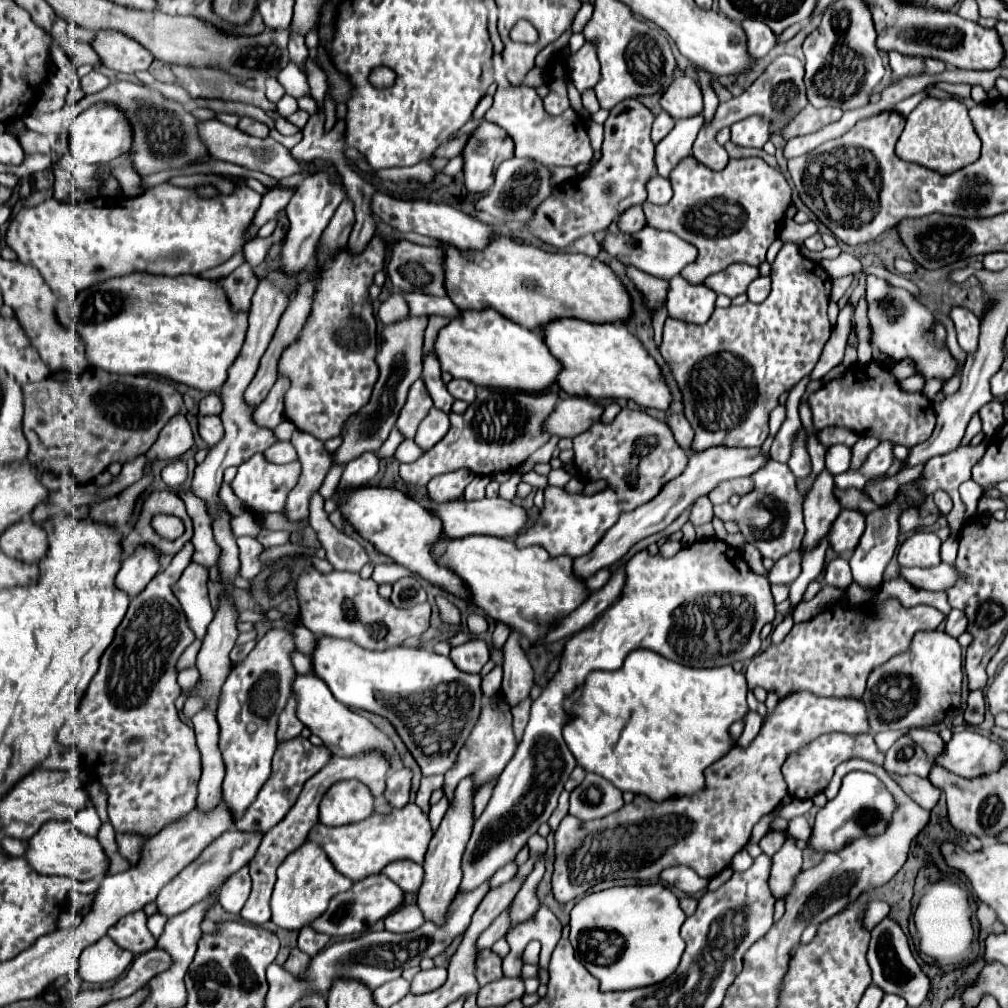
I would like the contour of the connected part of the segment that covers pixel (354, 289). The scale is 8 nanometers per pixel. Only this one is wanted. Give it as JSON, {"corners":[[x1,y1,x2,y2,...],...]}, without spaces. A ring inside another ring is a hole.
{"corners":[[374,237,366,251,362,255,350,255,346,249,342,249,330,263,326,263,326,269,316,279,316,295,312,313,298,335,298,339,282,353,278,371,280,375,288,375,292,381,292,387,288,389,284,403,284,417,292,421,298,429,314,435,320,441,328,441,332,437,338,437,342,431,344,421,358,413,370,399,374,383,378,379,378,365,376,365,376,319,372,315,372,303,368,299,368,287,372,285,374,273,384,267,386,257,386,243,380,237]]}

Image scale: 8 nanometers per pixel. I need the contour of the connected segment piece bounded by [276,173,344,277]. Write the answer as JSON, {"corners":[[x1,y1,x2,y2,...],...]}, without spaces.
{"corners":[[318,173,316,177,308,177,304,179,296,193,292,195,290,203,286,205,286,215,290,219,290,229,288,229,288,235,284,239,284,245,282,245,282,251,280,255,276,257,276,271,278,273,284,273,284,275,290,275,290,277,296,277,308,263,310,259,314,257,316,253,316,245,320,241,320,235,322,231,326,229,326,223,330,223,334,211,338,209,338,205,344,201,344,191,330,183,326,179,326,173]]}

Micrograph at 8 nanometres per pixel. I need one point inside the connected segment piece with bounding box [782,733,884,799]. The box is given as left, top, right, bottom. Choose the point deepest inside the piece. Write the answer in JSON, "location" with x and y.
{"location":[807,774]}

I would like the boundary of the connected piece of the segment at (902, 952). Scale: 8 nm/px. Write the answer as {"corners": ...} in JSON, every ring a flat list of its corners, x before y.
{"corners":[[884,917,878,925,872,927,870,935,872,937,870,937,870,945,868,945,868,965,872,969,874,985,878,985,884,993,896,993,896,995,904,997,910,1007,918,1007,928,995,930,981,922,973,918,963,914,961,914,955,910,951,908,937,904,935,904,931,900,929,900,925,894,919]]}

